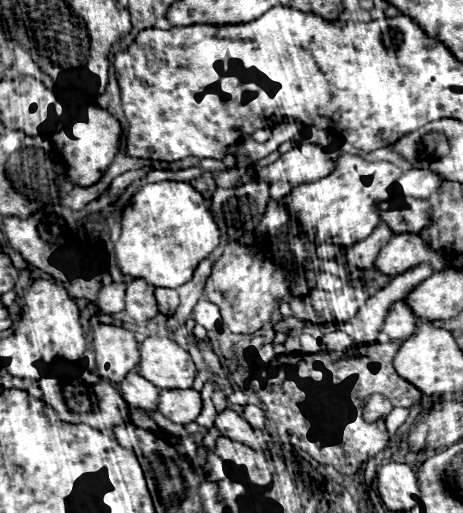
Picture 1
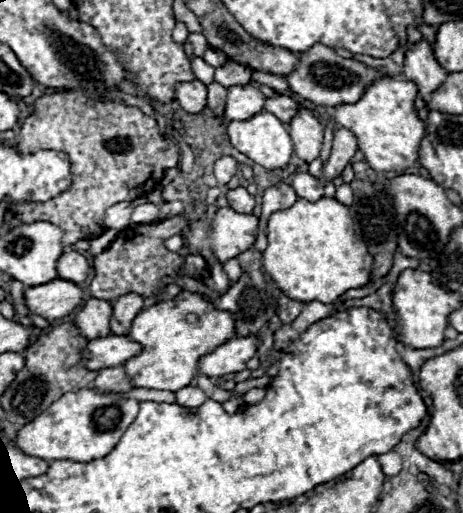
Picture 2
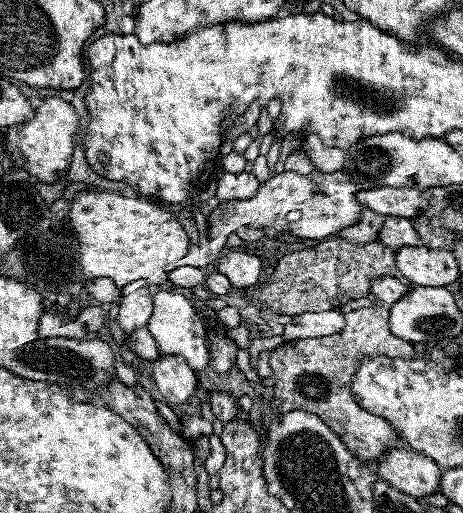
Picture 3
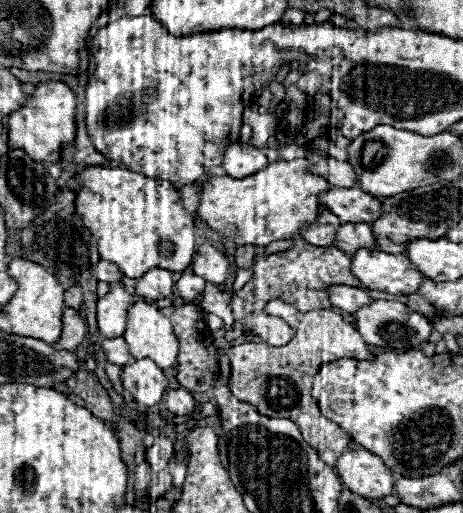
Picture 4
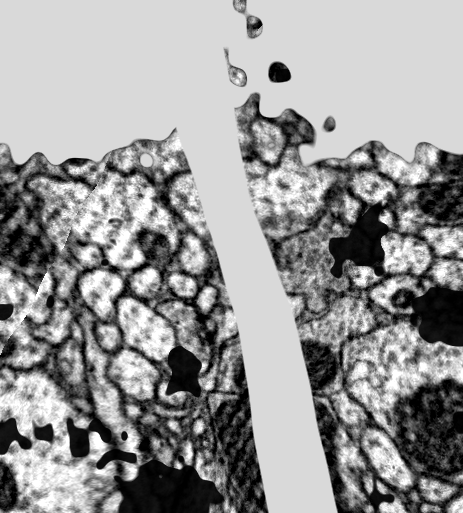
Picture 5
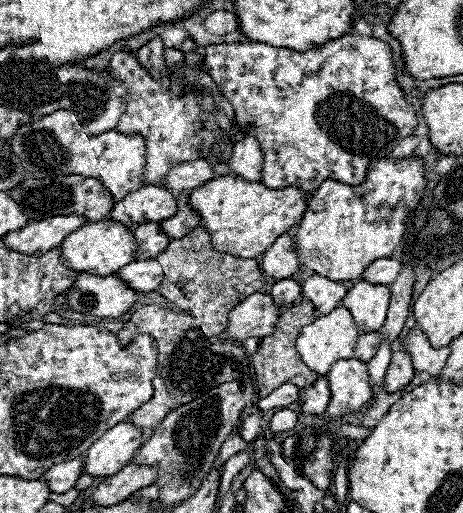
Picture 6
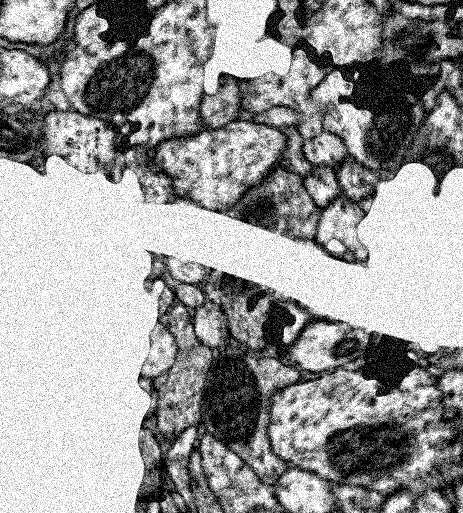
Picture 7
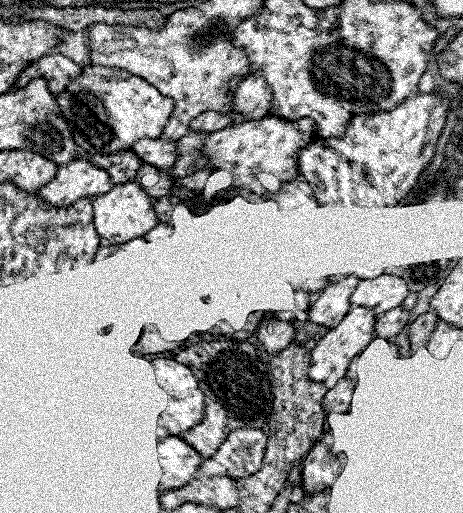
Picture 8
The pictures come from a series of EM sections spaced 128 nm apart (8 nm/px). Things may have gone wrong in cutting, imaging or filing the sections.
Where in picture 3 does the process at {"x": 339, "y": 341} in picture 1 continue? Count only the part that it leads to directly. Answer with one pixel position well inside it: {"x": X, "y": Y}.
{"x": 307, "y": 325}

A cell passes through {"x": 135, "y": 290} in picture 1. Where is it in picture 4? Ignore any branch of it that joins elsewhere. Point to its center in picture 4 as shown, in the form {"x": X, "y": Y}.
{"x": 104, "y": 271}

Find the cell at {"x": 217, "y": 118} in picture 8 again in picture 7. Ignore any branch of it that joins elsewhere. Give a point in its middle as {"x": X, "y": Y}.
{"x": 277, "y": 117}

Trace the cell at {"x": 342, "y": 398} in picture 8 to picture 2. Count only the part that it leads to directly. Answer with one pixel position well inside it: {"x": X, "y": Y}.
{"x": 191, "y": 94}

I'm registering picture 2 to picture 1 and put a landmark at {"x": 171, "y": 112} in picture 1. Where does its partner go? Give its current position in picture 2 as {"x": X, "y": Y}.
{"x": 338, "y": 376}

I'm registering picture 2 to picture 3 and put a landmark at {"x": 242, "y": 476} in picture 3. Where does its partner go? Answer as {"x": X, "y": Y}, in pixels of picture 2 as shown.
{"x": 159, "y": 45}

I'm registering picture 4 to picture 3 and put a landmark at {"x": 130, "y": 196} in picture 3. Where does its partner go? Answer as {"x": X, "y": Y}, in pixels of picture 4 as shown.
{"x": 142, "y": 176}

